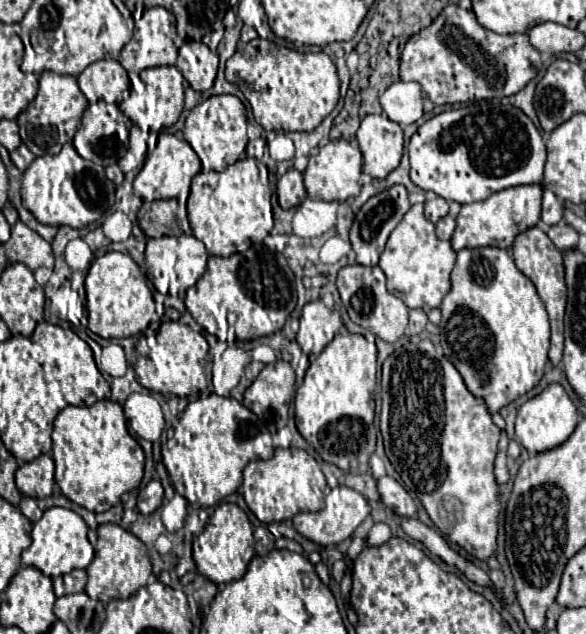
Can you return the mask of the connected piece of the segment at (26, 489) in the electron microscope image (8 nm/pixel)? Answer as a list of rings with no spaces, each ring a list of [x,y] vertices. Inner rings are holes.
[[[40,455],[34,461],[24,463],[16,471],[16,485],[22,495],[42,499],[52,493],[54,487],[54,461],[50,455]]]

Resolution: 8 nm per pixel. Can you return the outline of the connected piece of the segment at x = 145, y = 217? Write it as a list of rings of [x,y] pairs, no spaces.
[[[176,199],[144,203],[138,211],[138,223],[148,237],[170,235],[176,223],[176,209],[178,209]]]

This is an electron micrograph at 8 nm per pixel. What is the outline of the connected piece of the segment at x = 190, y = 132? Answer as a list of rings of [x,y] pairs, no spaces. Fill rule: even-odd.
[[[212,95],[210,99],[198,103],[190,111],[182,133],[184,133],[184,139],[196,151],[196,155],[200,157],[204,171],[210,171],[210,169],[224,171],[228,165],[236,163],[244,155],[244,149],[248,143],[246,113],[246,107],[242,105],[242,101],[236,95]],[[208,157],[210,157],[210,161],[208,161]]]

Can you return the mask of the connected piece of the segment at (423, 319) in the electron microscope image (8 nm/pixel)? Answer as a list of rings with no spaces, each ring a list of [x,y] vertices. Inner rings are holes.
[[[412,309],[412,311],[410,311],[410,327],[408,327],[408,335],[410,335],[410,337],[418,337],[418,335],[424,331],[426,323],[428,323],[426,313],[424,313],[422,309]]]

